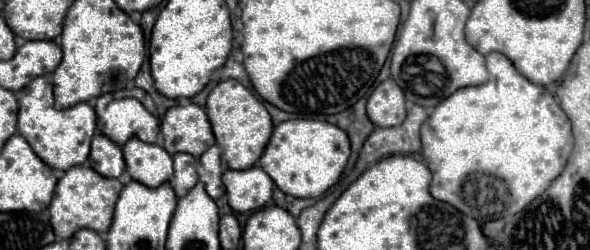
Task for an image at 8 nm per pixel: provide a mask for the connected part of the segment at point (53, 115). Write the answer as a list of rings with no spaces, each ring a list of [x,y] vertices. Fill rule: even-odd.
[[[39,76],[33,78],[18,96],[17,132],[29,142],[35,154],[55,170],[69,170],[89,160],[89,146],[95,134],[95,110],[87,104],[75,104],[67,110],[57,110],[51,84]]]

